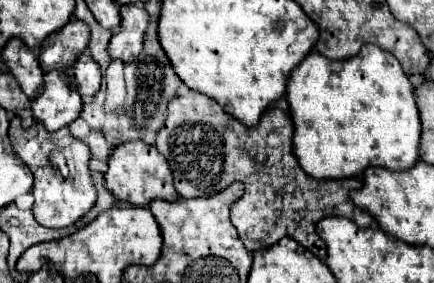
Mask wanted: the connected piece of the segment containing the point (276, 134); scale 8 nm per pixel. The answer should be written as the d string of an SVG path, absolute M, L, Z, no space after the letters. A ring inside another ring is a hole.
M188 92L168 102L168 118L154 146L166 158L174 174L176 192L182 198L196 198L196 194L212 196L236 180L244 182L244 196L232 206L230 220L248 252L268 248L280 238L290 236L308 244L308 250L318 258L324 258L326 248L316 234L316 224L328 216L358 220L350 190L360 188L362 182L358 178L316 180L308 176L292 154L292 134L294 124L280 108L266 110L260 122L248 128L228 116L212 98L200 92ZM248 166L252 166L250 176Z

